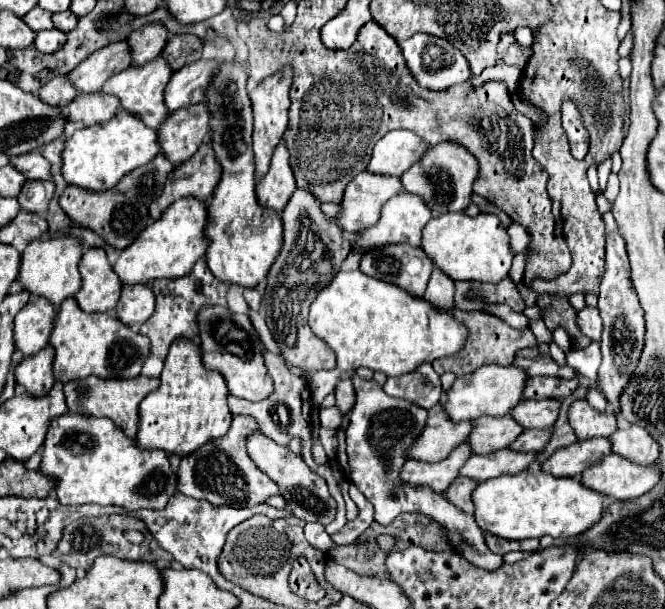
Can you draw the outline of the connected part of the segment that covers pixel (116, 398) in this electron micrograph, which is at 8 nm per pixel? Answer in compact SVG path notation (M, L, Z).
M88 376L86 380L74 380L64 384L64 396L70 412L110 418L114 424L118 424L118 428L122 428L122 432L128 438L134 438L138 430L138 404L148 392L156 390L158 386L160 386L160 380L148 378L148 376L136 376L130 380L118 380L118 378L102 380L98 376Z

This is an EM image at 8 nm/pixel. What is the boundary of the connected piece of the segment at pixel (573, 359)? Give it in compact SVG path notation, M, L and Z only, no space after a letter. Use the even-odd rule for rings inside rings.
M592 342L586 350L570 352L566 356L566 364L572 366L578 374L582 374L594 382L596 374L598 374L598 366L600 366L600 342Z

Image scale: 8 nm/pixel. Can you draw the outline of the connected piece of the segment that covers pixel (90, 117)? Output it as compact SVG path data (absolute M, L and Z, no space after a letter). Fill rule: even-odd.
M78 94L66 108L68 122L80 122L84 126L94 126L106 122L120 108L116 96L106 94Z

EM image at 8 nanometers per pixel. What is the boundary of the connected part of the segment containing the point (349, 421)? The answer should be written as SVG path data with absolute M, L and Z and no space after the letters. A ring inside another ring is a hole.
M354 374L352 382L356 390L356 404L344 416L344 438L338 446L336 460L342 466L344 474L350 478L350 482L354 482L374 506L374 520L386 526L402 512L426 514L442 528L446 528L450 546L470 564L490 572L500 568L502 556L490 552L484 534L480 532L472 514L464 514L462 510L454 508L454 504L450 504L442 494L436 494L430 488L410 488L398 478L398 472L406 462L406 448L426 424L426 410L418 408L416 404L410 404L408 400L388 396L382 386L376 384L376 380L362 380Z

